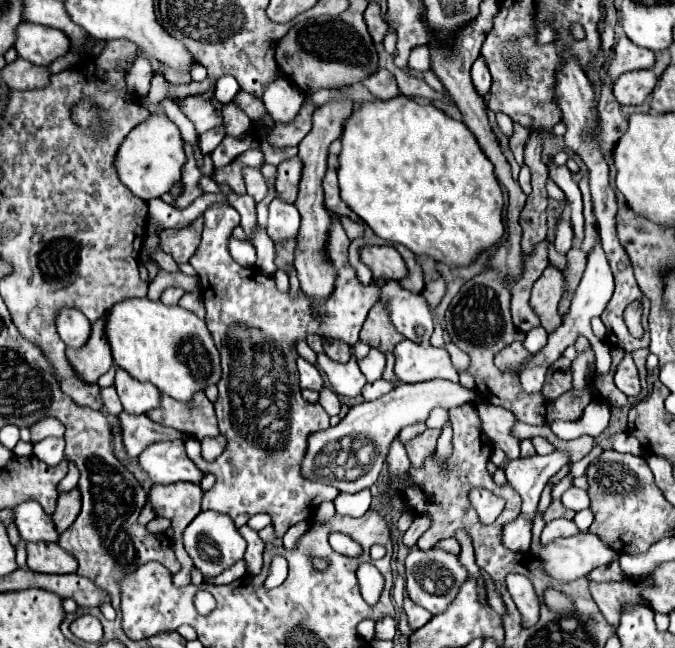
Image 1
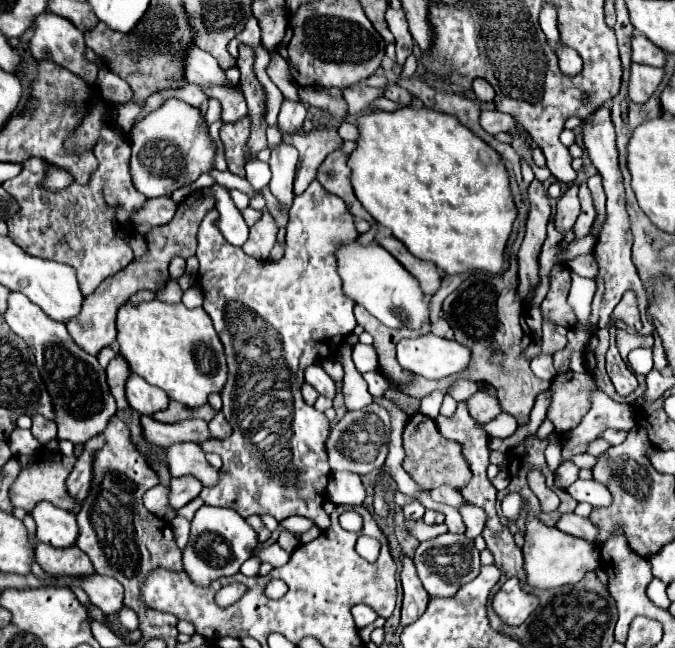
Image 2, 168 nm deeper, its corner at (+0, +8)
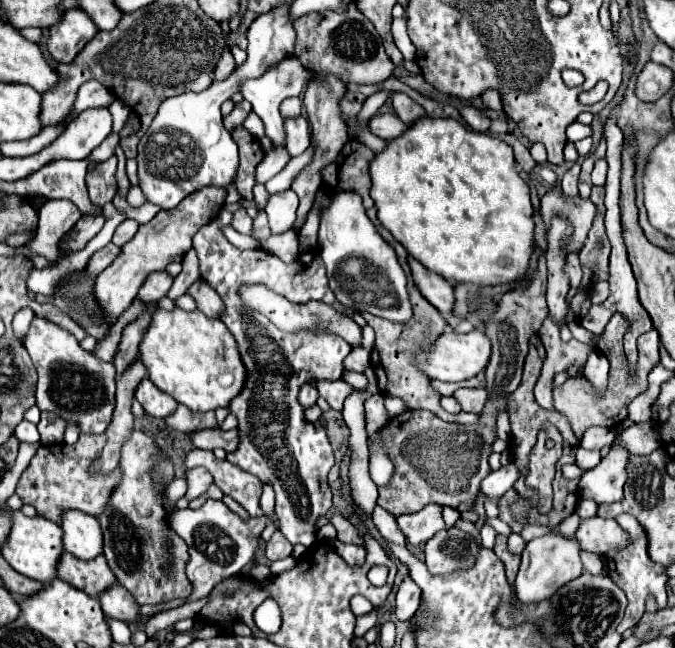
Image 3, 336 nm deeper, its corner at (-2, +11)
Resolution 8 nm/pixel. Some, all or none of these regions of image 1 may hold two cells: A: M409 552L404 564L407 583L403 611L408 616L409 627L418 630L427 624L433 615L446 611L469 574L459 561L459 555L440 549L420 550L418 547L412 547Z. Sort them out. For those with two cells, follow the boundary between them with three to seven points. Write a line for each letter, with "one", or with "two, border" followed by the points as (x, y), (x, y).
A: two, border (405, 597), (407, 596), (433, 614)

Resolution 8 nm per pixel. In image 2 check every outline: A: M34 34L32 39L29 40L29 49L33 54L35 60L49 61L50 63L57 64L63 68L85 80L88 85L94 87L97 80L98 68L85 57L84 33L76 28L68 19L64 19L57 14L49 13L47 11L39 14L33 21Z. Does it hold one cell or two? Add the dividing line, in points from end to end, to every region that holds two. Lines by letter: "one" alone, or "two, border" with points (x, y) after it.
A: one

